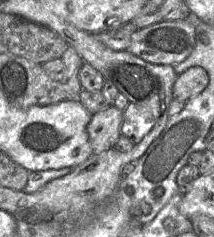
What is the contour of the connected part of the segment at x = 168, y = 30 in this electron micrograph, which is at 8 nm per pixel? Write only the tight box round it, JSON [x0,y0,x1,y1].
[126,19,195,66]

